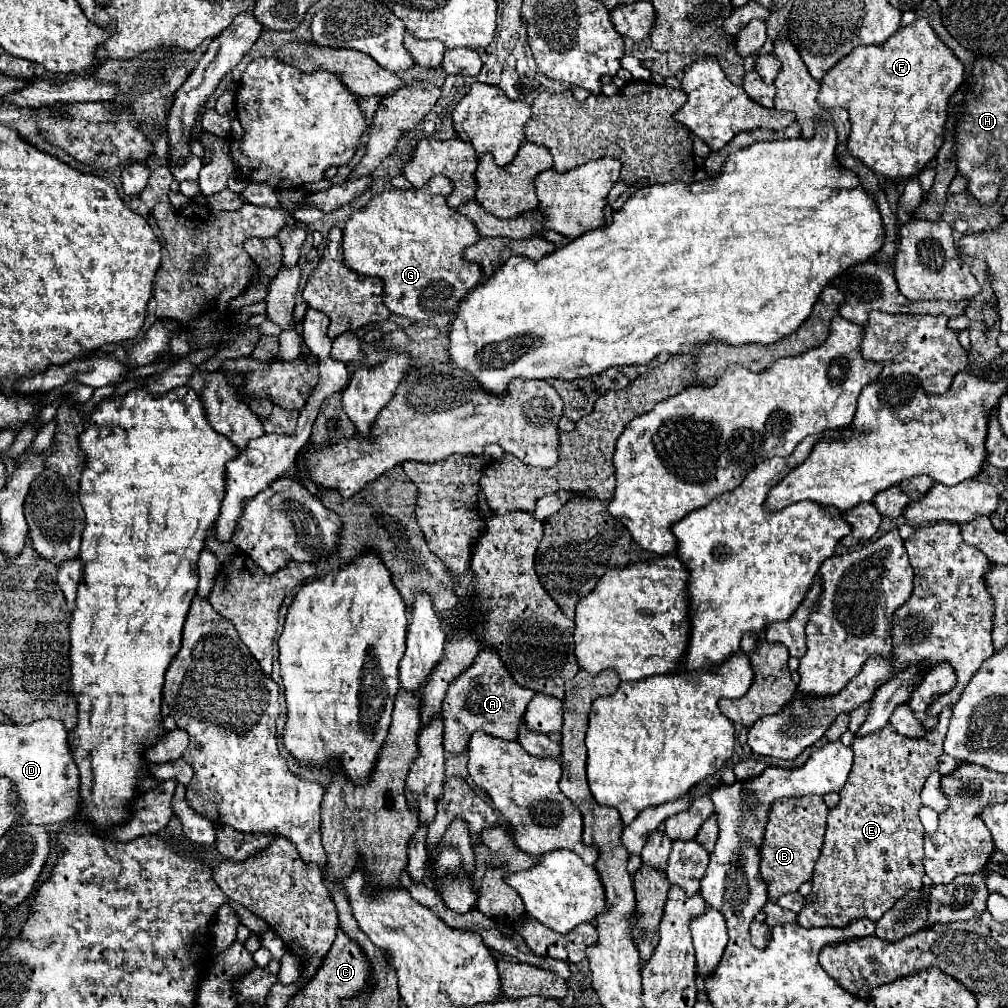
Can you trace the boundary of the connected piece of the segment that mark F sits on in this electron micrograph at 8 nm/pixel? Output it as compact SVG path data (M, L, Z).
M918 19L908 27L900 27L886 43L872 47L856 47L838 65L834 65L820 81L818 105L824 109L842 107L850 115L852 133L848 137L850 155L862 161L876 175L890 181L906 181L924 169L924 165L938 153L944 141L944 123L950 95L964 83L964 65L938 39L926 19Z

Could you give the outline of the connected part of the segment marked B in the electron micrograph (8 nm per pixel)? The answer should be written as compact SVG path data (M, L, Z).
M806 795L800 799L780 799L770 809L760 863L760 873L764 883L768 885L770 901L776 901L786 893L796 893L804 881L810 881L814 865L822 851L826 817L828 807L820 795Z

